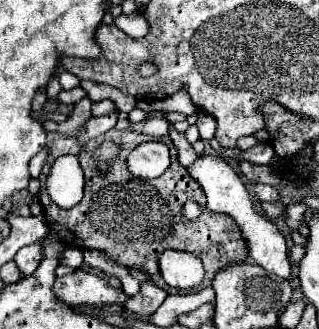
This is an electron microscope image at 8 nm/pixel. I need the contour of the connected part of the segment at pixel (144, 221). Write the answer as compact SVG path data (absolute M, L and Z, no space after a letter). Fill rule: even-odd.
M113 128L105 136L99 136L91 142L87 142L85 154L79 156L79 164L85 172L85 196L79 204L75 204L69 210L63 210L55 202L51 202L47 188L45 188L45 180L51 170L51 164L61 154L79 154L79 144L73 138L53 140L53 144L49 146L49 156L47 156L41 176L39 176L39 180L41 180L39 200L45 208L47 224L59 234L59 238L65 246L73 246L79 250L101 250L129 268L133 268L133 266L145 268L149 272L149 278L153 280L153 284L157 284L159 288L167 288L169 294L183 294L185 290L171 288L165 284L165 280L161 278L161 272L159 272L159 256L165 250L191 252L199 260L203 260L203 266L205 266L205 280L203 280L203 286L197 286L197 290L207 288L213 284L213 276L221 268L249 260L247 250L245 250L245 240L241 240L241 228L237 228L237 222L231 216L217 214L207 208L201 186L197 186L197 180L193 180L185 172L185 168L179 164L177 148L173 146L173 142L169 138L165 140L165 144L171 150L171 166L159 178L153 178L153 180L143 180L143 178L131 176L131 172L127 170L125 158L129 156L129 152L133 148L137 148L141 142L147 142L147 140L151 140L151 138L145 134ZM105 140L113 140L113 142L121 144L121 156L117 156L117 160L109 166L105 176L97 176L95 166L99 166L101 162L95 162L91 154L95 152L97 144L101 144ZM189 200L193 200L201 206L201 214L197 220L187 220L183 216L183 206Z

